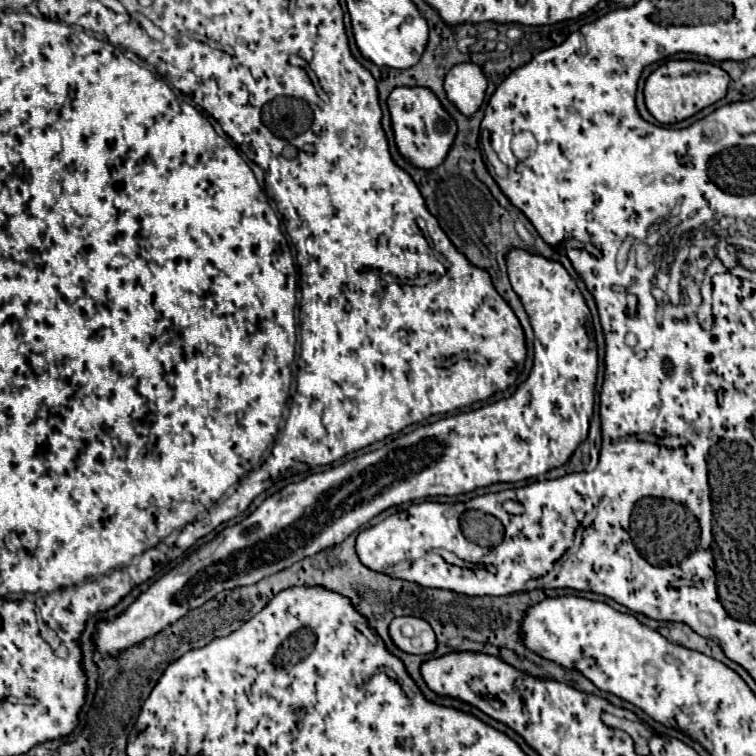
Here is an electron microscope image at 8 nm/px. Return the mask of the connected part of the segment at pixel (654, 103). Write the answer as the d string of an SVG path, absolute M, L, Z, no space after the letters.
M670 60L648 76L644 86L646 108L660 124L676 124L722 100L728 92L728 82L730 76L720 66L698 60Z

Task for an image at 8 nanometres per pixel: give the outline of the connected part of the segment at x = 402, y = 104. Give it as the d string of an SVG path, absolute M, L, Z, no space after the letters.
M394 88L388 98L388 110L396 134L396 146L402 156L412 160L418 168L436 168L436 164L440 164L440 160L448 154L456 136L456 124L436 96L432 96L428 88Z

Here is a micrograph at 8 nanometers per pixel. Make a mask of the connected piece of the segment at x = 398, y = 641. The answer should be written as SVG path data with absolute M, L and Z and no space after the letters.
M400 616L390 624L394 644L408 654L432 654L438 646L432 626L422 618Z

